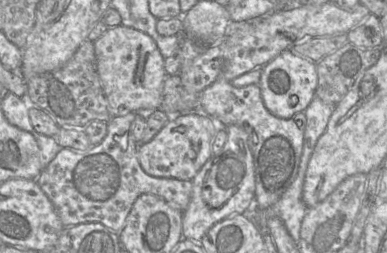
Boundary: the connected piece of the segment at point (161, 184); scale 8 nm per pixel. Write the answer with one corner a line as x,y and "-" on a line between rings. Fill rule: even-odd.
134,112
112,117
107,123
107,134
99,144
86,151
62,148
36,178
38,185
53,204
64,227
98,222
108,229
120,233
135,200
142,194
160,197
182,212
187,209
193,187
190,180
153,177
142,169
137,156
139,144
134,141
131,133
131,126
135,117
136,113

